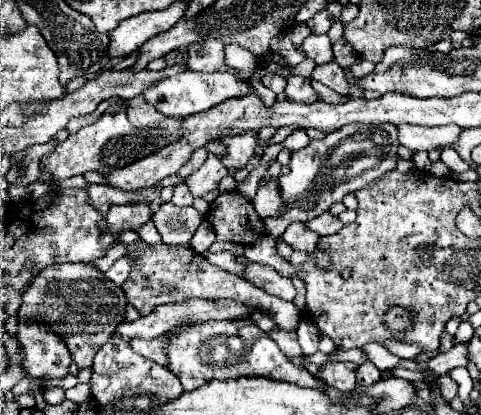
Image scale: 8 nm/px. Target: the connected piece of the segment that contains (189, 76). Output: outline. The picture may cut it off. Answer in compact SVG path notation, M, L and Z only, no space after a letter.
M184 71L174 77L168 77L164 81L158 81L156 85L148 87L144 91L144 97L150 105L154 105L160 113L168 117L188 117L194 113L202 113L206 109L212 109L220 105L222 101L236 99L236 97L246 97L246 95L256 95L256 89L250 87L244 79L232 73L196 73L196 71Z

